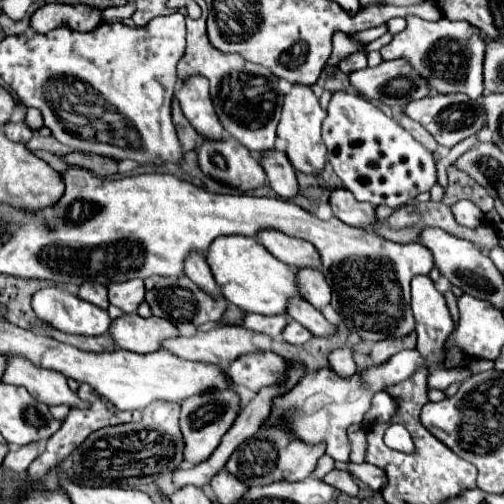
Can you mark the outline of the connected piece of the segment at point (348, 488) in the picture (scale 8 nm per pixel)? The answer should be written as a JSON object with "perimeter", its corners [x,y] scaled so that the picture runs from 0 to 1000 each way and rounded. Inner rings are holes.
{"perimeter":[[[663,931],[663,935],[655,935],[647,946],[643,946],[643,954],[651,958],[651,962],[663,962],[663,970],[671,970],[671,974],[679,974],[679,978],[687,978],[687,982],[710,982],[710,962],[698,954],[698,946],[687,938],[687,935],[671,935],[671,931]]]}

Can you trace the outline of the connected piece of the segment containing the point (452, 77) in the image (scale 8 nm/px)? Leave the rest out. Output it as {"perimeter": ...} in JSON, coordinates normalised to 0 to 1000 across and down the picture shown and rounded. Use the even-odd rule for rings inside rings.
{"perimeter":[[[810,30],[810,54],[782,69],[778,85],[758,93],[758,117],[794,117],[802,113],[853,161],[853,173],[869,185],[925,185],[937,196],[952,196],[960,181],[960,153],[956,153],[956,125],[960,125],[960,85],[948,73],[948,58],[925,50],[925,42],[893,42],[885,34],[869,42],[841,42],[833,34]]]}

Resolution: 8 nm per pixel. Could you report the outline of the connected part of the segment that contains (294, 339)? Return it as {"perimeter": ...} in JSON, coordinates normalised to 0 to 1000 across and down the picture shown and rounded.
{"perimeter":[[[575,637],[575,641],[567,645],[567,653],[563,653],[560,669],[563,669],[571,681],[583,681],[583,685],[599,685],[599,681],[607,681],[607,677],[619,669],[619,661],[615,661],[607,649],[591,645],[587,637]]]}

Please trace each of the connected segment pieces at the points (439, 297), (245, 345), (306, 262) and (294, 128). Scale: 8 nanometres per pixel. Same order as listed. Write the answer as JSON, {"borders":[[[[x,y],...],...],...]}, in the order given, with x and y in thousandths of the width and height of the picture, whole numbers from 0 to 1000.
{"borders":[[[[825,546],[817,554],[817,621],[829,661],[825,692],[845,712],[849,728],[873,724],[901,641],[881,585],[861,569],[849,546]]],[[[429,645],[381,669],[329,673],[321,677],[321,692],[357,712],[452,728],[480,700],[508,696],[508,685],[500,681],[500,657],[480,645]]],[[[520,454],[508,474],[560,522],[595,534],[595,530],[619,530],[631,534],[631,498],[623,486],[583,474],[560,458],[548,454]]],[[[579,169],[579,181],[563,196],[560,236],[552,244],[552,272],[567,280],[567,308],[579,319],[583,335],[603,343],[635,343],[647,323],[647,288],[639,288],[639,240],[647,236],[647,220],[635,212],[631,192],[623,188],[619,173],[607,169]]]]}

